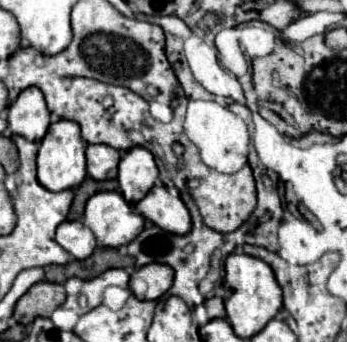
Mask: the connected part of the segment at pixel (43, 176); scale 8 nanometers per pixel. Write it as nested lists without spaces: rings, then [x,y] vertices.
[[[58,121],[48,127],[48,133],[40,141],[36,164],[37,178],[48,191],[64,191],[80,185],[86,179],[85,151],[88,143],[80,135],[78,123]]]

